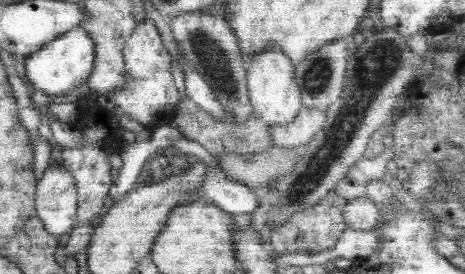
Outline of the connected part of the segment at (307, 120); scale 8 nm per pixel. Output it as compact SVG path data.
M304 105L301 111L291 123L285 125L273 125L268 129L271 142L279 144L281 147L299 147L310 143L323 129L326 122L325 111L320 109L307 109Z

